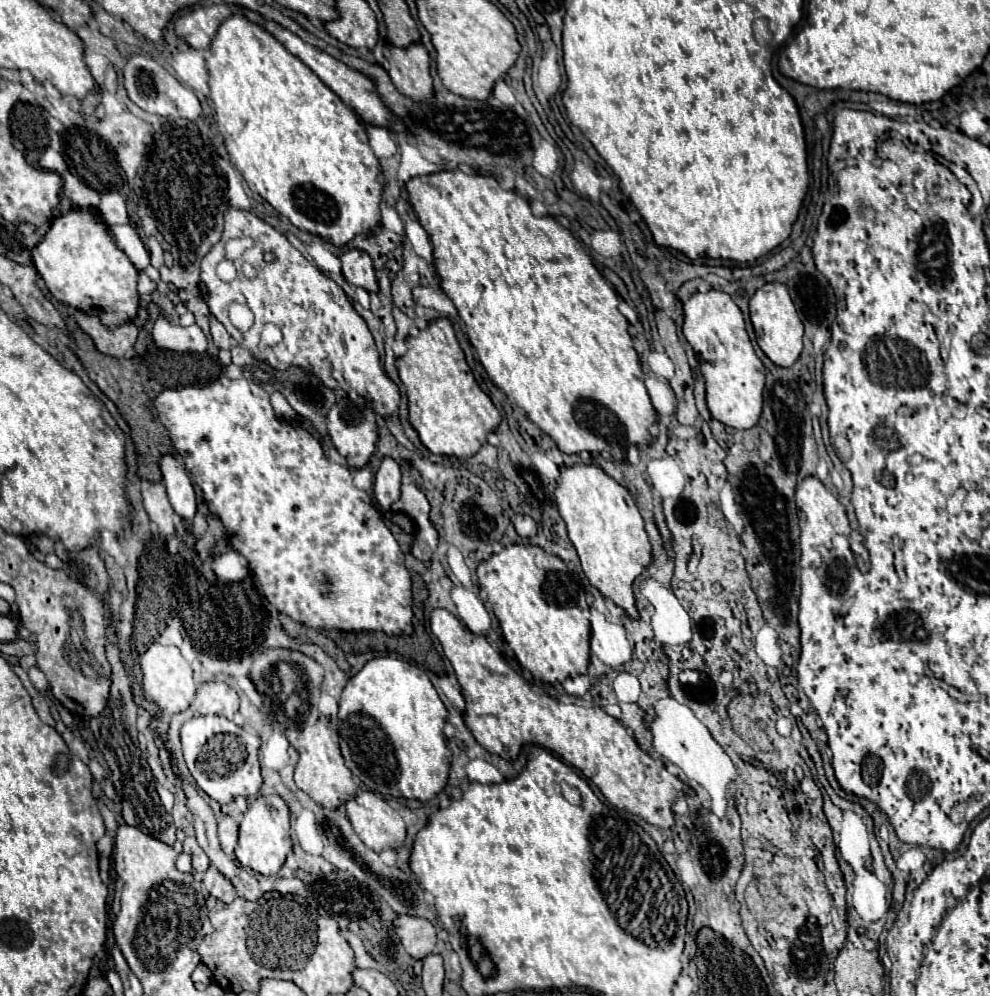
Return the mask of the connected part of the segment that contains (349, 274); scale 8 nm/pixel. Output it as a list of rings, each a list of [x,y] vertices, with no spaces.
[[[348,250],[348,252],[344,252],[340,256],[340,262],[342,262],[342,274],[350,284],[362,286],[368,292],[376,292],[378,290],[374,268],[372,268],[372,260],[370,260],[370,256],[366,252]]]

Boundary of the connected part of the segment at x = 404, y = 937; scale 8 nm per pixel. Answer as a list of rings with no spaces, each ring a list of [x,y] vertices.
[[[398,914],[394,918],[394,932],[398,934],[406,952],[414,958],[424,958],[434,952],[436,930],[426,918]]]

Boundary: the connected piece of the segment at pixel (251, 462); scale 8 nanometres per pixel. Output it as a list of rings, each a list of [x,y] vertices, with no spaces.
[[[222,376],[206,386],[164,390],[154,406],[194,484],[200,486],[206,504],[210,502],[210,512],[218,514],[230,544],[250,562],[260,592],[270,604],[310,628],[412,634],[410,574],[396,538],[372,506],[368,492],[354,486],[350,470],[330,462],[310,432],[276,418],[262,386],[248,378],[236,382]]]

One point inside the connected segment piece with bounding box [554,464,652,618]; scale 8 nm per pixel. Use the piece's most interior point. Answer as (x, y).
(604, 525)

